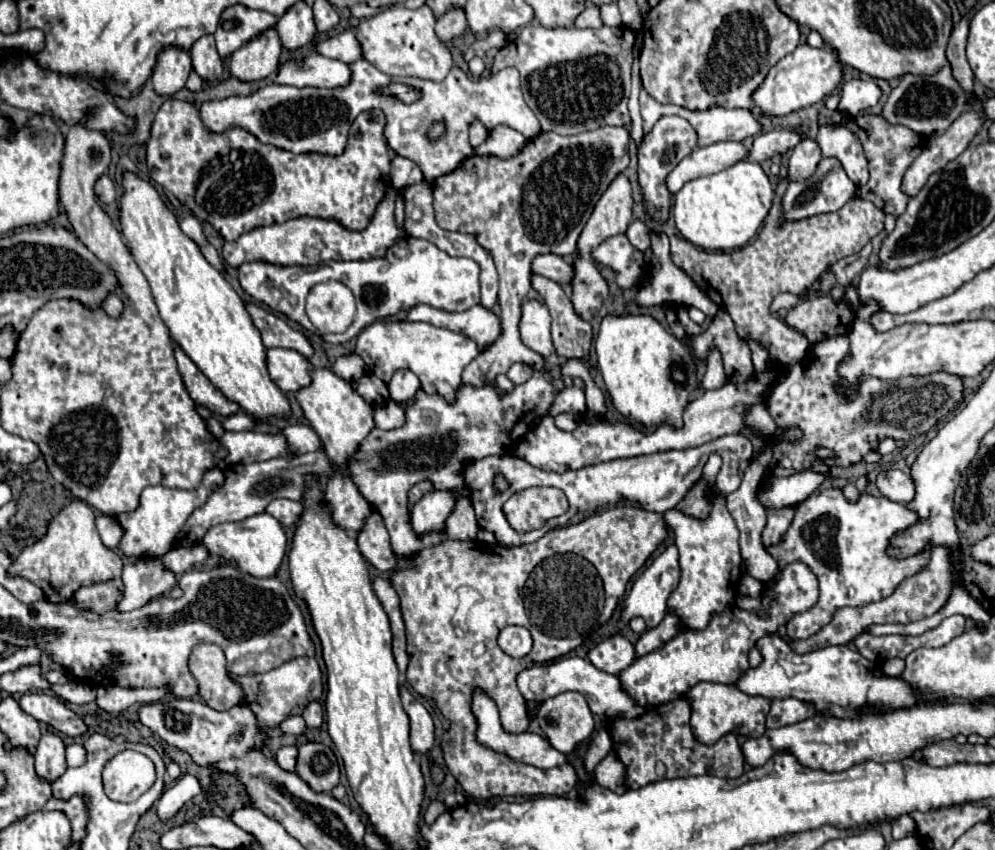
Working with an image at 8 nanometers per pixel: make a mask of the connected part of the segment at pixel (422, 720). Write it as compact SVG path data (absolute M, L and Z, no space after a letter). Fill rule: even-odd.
M401 688L401 702L411 720L411 746L415 752L427 754L435 744L433 720L425 706L417 698L413 698L407 688Z

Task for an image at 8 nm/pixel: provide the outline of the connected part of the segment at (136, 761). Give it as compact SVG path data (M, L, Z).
M125 750L117 754L103 772L105 794L117 802L133 802L151 788L155 780L155 766L147 756Z

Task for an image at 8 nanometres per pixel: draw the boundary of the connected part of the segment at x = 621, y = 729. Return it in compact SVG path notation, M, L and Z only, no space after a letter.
M685 698L661 704L659 708L647 710L637 718L613 720L609 726L613 738L613 750L627 766L627 786L643 788L659 780L657 764L665 766L665 778L691 778L703 774L717 774L721 778L739 778L743 774L745 760L737 736L733 732L725 734L717 744L705 746L695 740L689 726L689 704Z

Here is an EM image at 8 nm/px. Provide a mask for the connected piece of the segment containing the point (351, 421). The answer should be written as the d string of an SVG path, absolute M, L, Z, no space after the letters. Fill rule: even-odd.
M313 368L311 384L299 388L295 392L295 398L305 418L311 422L313 430L319 434L329 458L337 466L343 466L349 460L349 456L353 456L353 452L357 450L357 444L361 444L361 440L365 440L365 436L375 428L371 412L373 408L365 400L361 400L357 392L353 392L353 386L347 380L335 376L327 368Z

